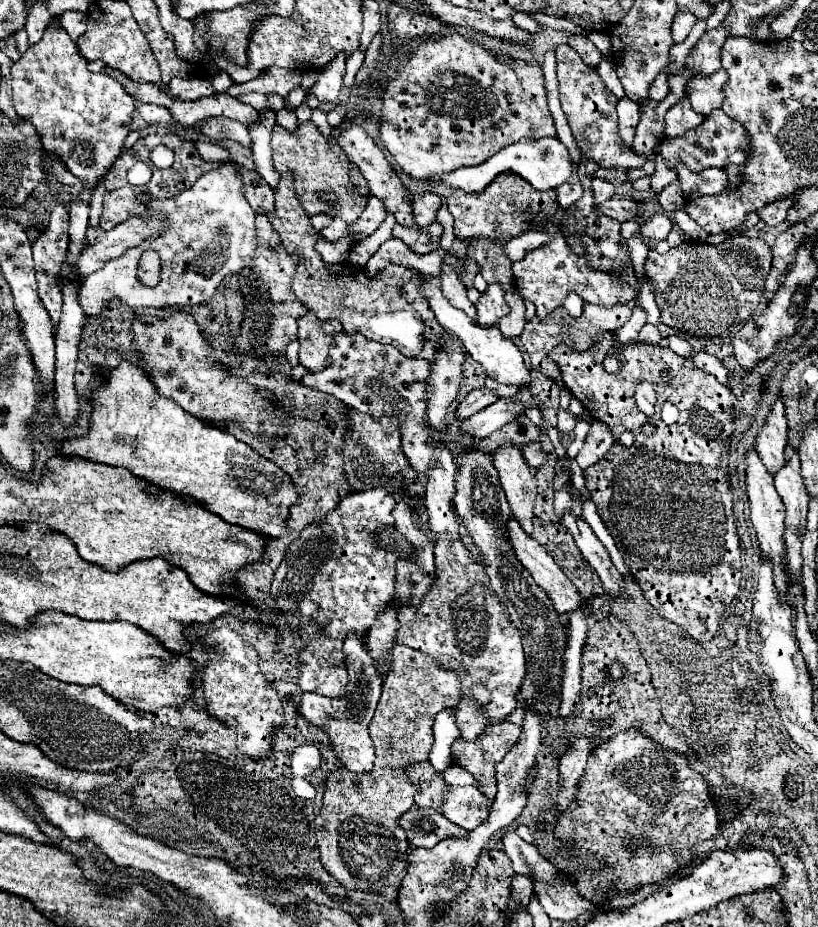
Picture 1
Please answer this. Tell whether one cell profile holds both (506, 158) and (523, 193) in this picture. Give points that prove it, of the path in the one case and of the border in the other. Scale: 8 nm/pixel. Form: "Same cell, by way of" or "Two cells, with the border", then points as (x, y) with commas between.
Two cells, with the border (461, 189), (467, 193), (482, 191), (497, 178), (497, 175), (511, 172), (517, 174), (518, 178), (528, 181), (539, 191), (555, 190)

